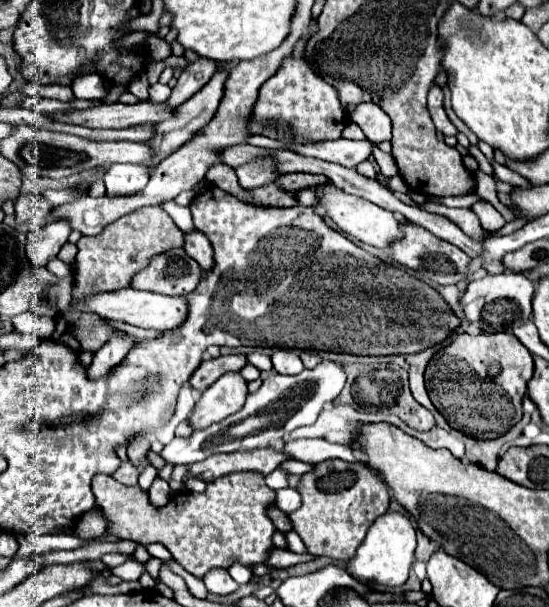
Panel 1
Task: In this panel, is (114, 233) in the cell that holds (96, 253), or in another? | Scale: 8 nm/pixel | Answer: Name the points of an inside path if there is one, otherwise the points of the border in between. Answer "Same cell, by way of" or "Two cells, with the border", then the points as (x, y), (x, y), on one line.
Same cell, by way of (104, 243)

